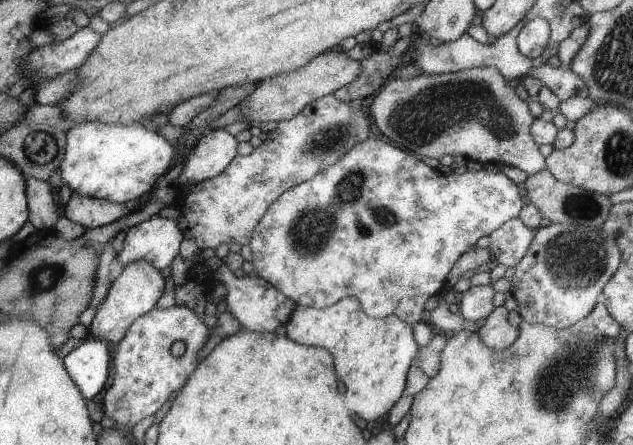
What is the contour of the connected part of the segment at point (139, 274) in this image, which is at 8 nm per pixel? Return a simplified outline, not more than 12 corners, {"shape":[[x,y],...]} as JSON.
{"shape":[[147,260],[119,270],[90,332],[117,346],[163,294]]}

